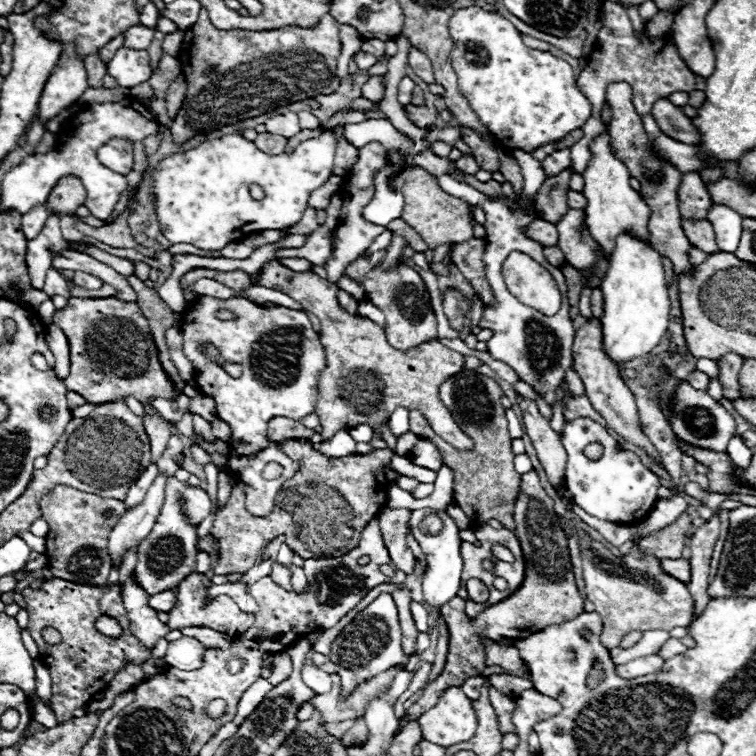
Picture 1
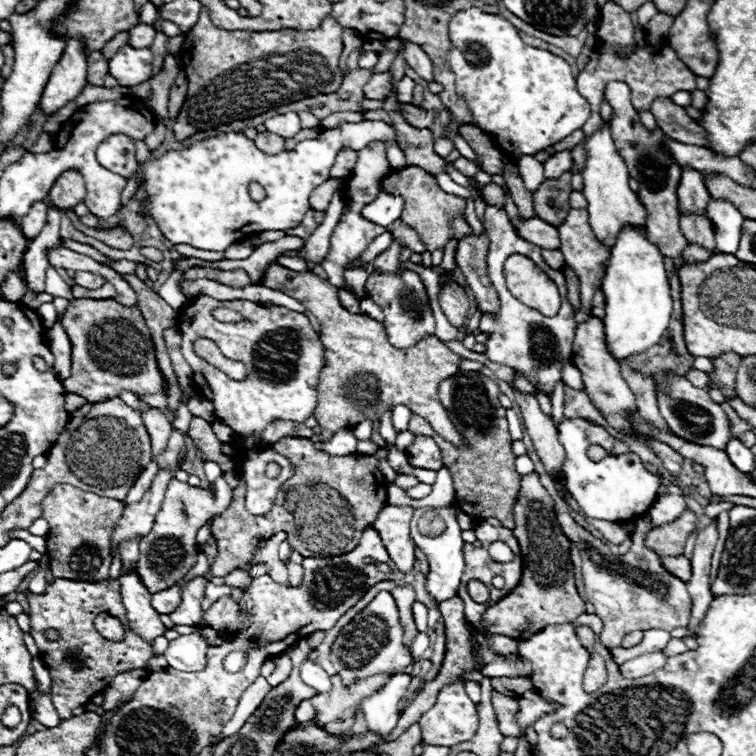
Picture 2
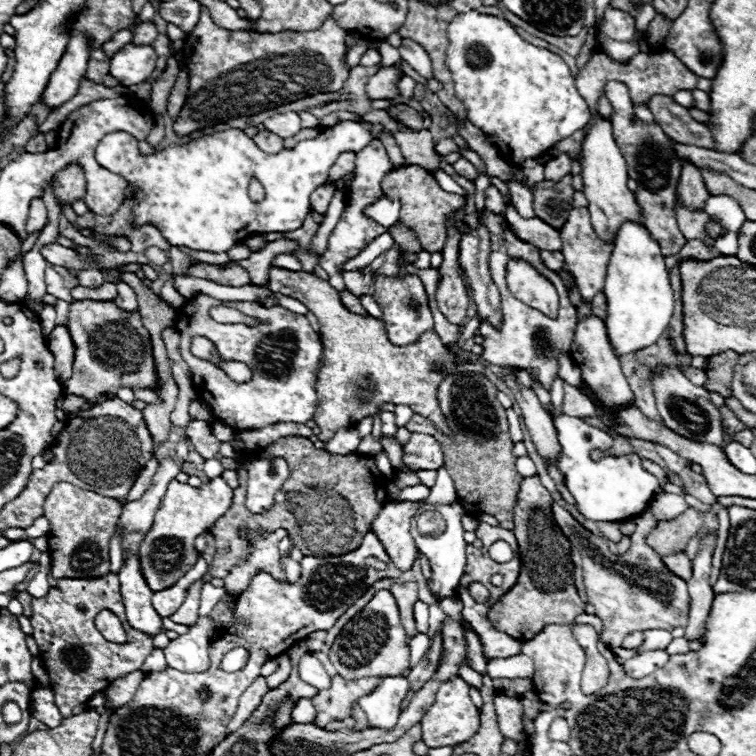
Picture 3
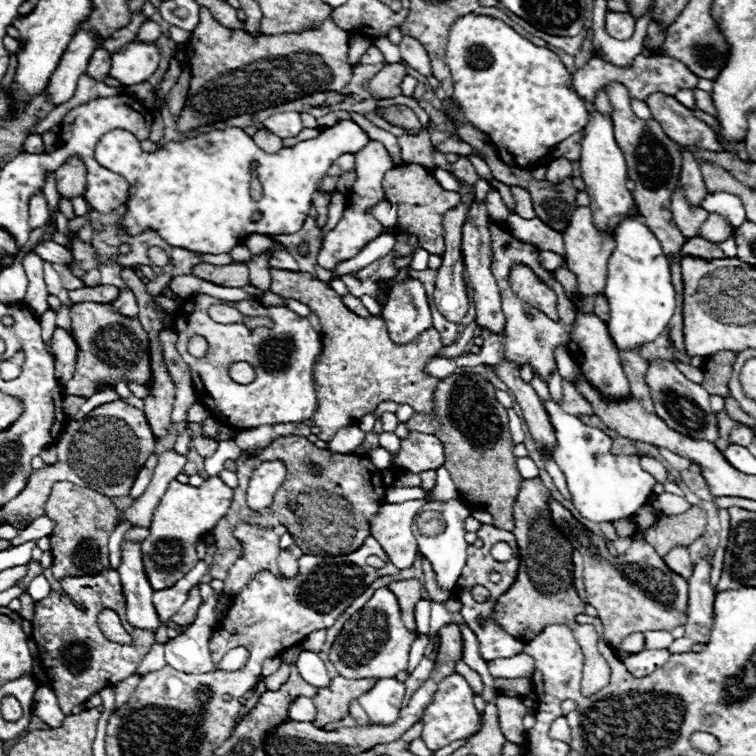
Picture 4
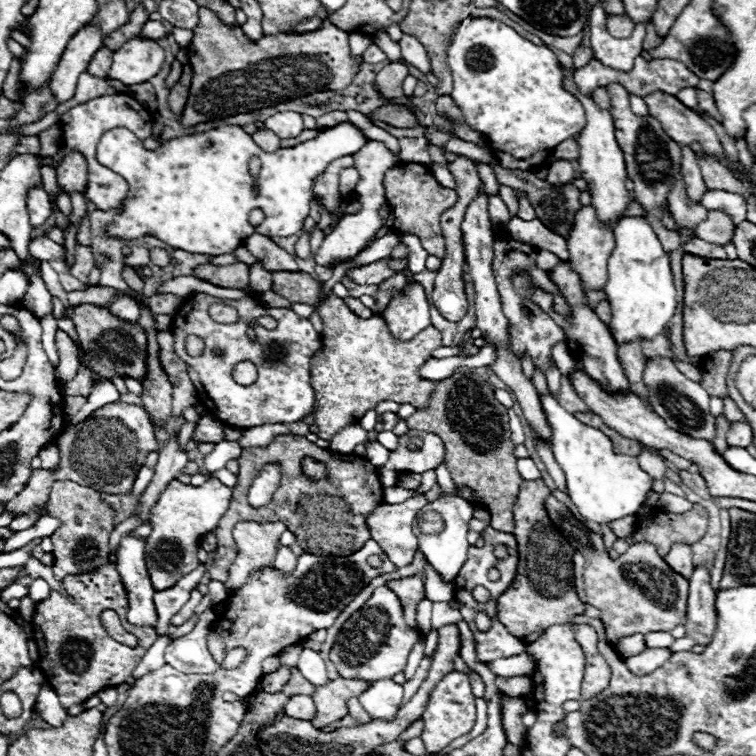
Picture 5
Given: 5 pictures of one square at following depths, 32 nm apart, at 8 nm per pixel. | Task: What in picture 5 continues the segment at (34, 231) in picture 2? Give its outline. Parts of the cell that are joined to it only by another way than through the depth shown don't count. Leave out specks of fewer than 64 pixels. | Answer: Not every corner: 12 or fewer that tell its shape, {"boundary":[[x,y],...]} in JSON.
{"boundary":[[44,186],[28,190],[30,224],[42,226],[54,212]]}

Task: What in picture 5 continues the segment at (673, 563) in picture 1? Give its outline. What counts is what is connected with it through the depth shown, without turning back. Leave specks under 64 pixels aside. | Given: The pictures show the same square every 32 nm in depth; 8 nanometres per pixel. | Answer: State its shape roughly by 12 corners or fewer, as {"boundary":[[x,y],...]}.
{"boundary":[[678,542],[666,564],[690,578],[694,574],[692,546]]}

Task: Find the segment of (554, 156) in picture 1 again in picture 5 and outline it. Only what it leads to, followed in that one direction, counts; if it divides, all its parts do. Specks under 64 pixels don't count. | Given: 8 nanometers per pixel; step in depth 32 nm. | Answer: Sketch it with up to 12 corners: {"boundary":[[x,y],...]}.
{"boundary":[[568,160],[548,168],[546,182],[562,186],[572,182],[574,168]]}

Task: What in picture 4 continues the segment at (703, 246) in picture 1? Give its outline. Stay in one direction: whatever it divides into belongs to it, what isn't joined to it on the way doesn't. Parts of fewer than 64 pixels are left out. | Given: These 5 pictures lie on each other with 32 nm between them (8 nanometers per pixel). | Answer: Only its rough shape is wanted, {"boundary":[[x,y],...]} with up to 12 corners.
{"boundary":[[678,182],[672,196],[674,222],[686,238],[696,238],[708,212],[692,206]]}

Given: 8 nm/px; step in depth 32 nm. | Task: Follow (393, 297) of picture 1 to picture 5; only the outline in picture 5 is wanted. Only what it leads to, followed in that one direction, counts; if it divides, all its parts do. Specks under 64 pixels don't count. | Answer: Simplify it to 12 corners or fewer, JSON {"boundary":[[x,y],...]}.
{"boundary":[[408,284],[382,318],[394,338],[412,340],[430,326],[424,288]]}

